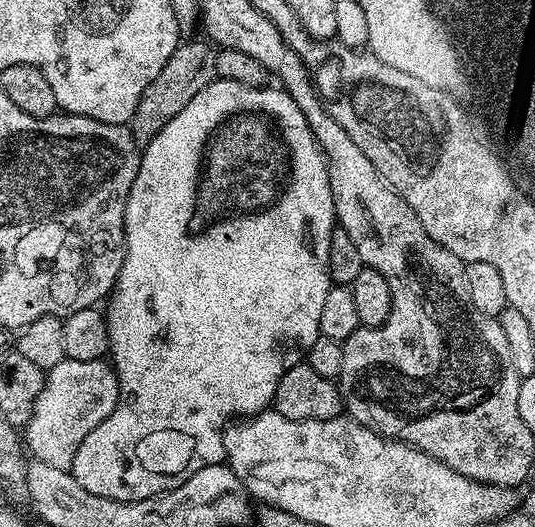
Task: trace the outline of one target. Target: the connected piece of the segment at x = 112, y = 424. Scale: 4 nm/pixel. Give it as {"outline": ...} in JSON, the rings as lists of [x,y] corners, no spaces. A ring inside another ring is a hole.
{"outline":[[[218,77],[211,84],[207,84],[207,88],[203,88],[203,92],[199,92],[199,96],[193,97],[187,104],[187,108],[183,108],[183,112],[179,112],[179,116],[175,116],[175,120],[171,120],[164,126],[150,142],[144,143],[141,167],[135,176],[135,184],[131,184],[131,192],[127,196],[123,268],[117,277],[117,285],[113,287],[113,293],[108,299],[107,307],[109,306],[109,310],[104,311],[107,332],[109,333],[108,357],[111,359],[111,365],[117,374],[117,383],[119,384],[117,407],[113,409],[111,416],[107,416],[107,420],[103,420],[103,424],[99,424],[99,428],[91,428],[91,432],[87,432],[83,444],[79,444],[79,448],[75,452],[71,471],[75,480],[79,480],[79,484],[83,484],[83,488],[87,488],[87,492],[95,492],[95,496],[107,496],[107,500],[123,500],[124,502],[147,500],[151,496],[159,496],[171,488],[179,488],[179,484],[183,484],[183,480],[191,480],[191,476],[195,476],[195,472],[199,472],[199,468],[207,468],[211,464],[221,462],[225,458],[225,435],[223,431],[226,425],[234,420],[244,420],[261,413],[262,410],[270,409],[275,396],[275,388],[279,388],[279,380],[283,380],[283,376],[288,370],[300,366],[306,361],[311,344],[315,344],[315,340],[321,337],[319,316],[323,313],[323,300],[327,297],[331,285],[328,252],[331,248],[331,238],[337,222],[337,213],[329,183],[329,166],[325,162],[325,154],[321,151],[321,145],[315,140],[303,112],[299,112],[299,104],[295,104],[295,100],[291,100],[287,91],[280,88],[272,90],[271,87],[272,85],[269,84],[249,87],[247,84],[235,80]]]}

